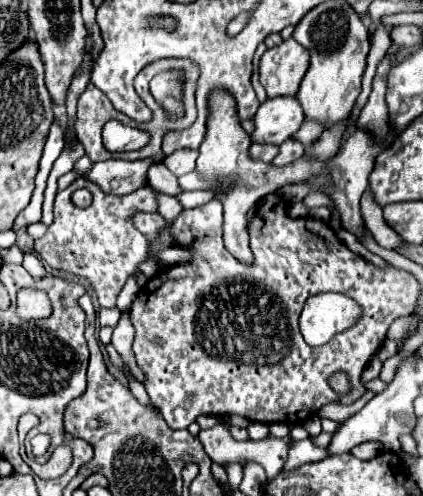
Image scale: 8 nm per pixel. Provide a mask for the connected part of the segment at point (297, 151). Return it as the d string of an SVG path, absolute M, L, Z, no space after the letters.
M291 140L291 148L279 148L279 154L273 160L273 166L287 166L293 164L295 160L299 160L303 154L303 146L295 144L295 140Z

